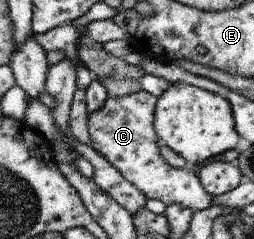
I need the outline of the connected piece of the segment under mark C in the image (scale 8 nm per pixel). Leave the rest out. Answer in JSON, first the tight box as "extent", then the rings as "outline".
{"extent":[87,89,213,213],"outline":[[[141,89],[138,92],[114,98],[108,96],[106,102],[98,110],[88,113],[87,129],[90,137],[90,146],[100,153],[111,165],[114,165],[125,179],[128,179],[147,199],[159,199],[165,205],[181,204],[193,213],[207,209],[213,203],[213,196],[205,191],[204,184],[200,182],[200,176],[197,176],[189,169],[179,169],[170,166],[159,153],[159,143],[157,135],[153,129],[153,111],[157,96]]]}

